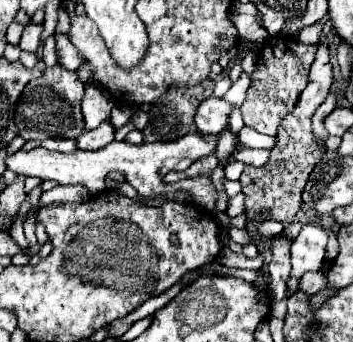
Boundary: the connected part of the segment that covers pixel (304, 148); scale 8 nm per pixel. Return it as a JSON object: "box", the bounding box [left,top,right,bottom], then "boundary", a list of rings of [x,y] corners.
{"box":[240,23,332,277],"boundary":[[[330,23],[324,25],[322,31],[322,41],[318,45],[316,51],[316,61],[310,67],[310,75],[308,75],[308,85],[302,91],[298,103],[294,105],[294,109],[282,119],[278,133],[276,133],[276,145],[270,151],[270,159],[268,163],[264,163],[262,167],[254,167],[254,165],[246,165],[240,183],[242,183],[242,193],[246,195],[246,231],[250,233],[250,237],[256,241],[256,245],[260,247],[262,257],[266,259],[264,267],[258,269],[258,273],[268,277],[268,263],[272,261],[272,239],[264,237],[258,227],[264,219],[258,219],[262,211],[270,211],[274,221],[282,221],[282,223],[290,223],[296,213],[300,211],[300,203],[302,203],[302,191],[304,185],[310,177],[310,171],[314,169],[314,165],[322,159],[322,155],[326,153],[326,145],[318,143],[316,135],[312,133],[312,115],[314,111],[324,103],[324,99],[330,93],[330,85],[332,85],[332,65],[328,59],[328,45],[326,45],[326,35],[330,31]]]}

